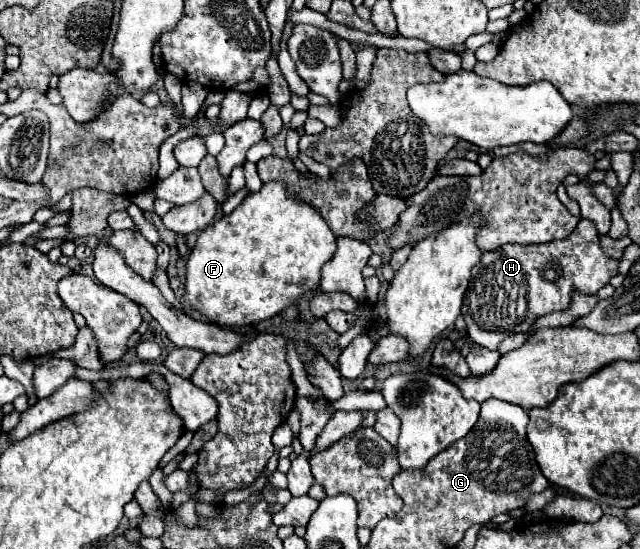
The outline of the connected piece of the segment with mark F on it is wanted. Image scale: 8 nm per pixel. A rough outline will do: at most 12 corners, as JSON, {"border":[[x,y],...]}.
{"border":[[268,181],[200,231],[186,301],[216,325],[320,287],[336,235]]}

